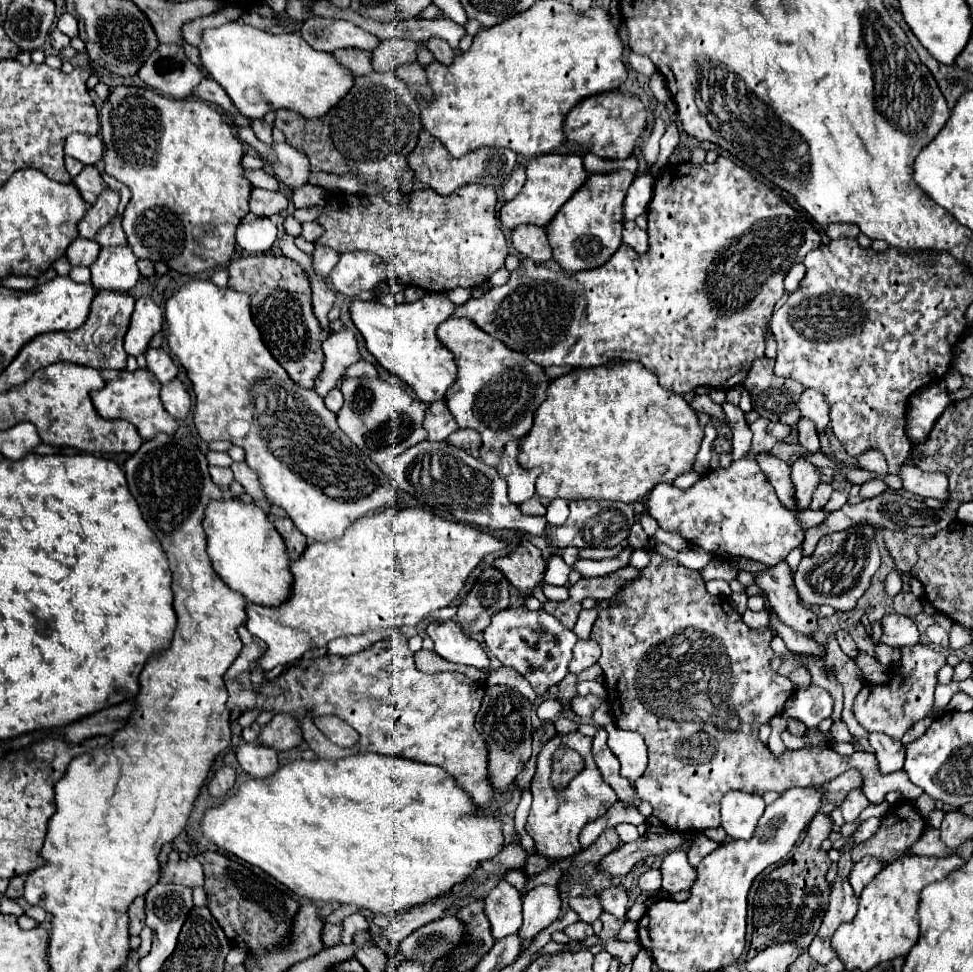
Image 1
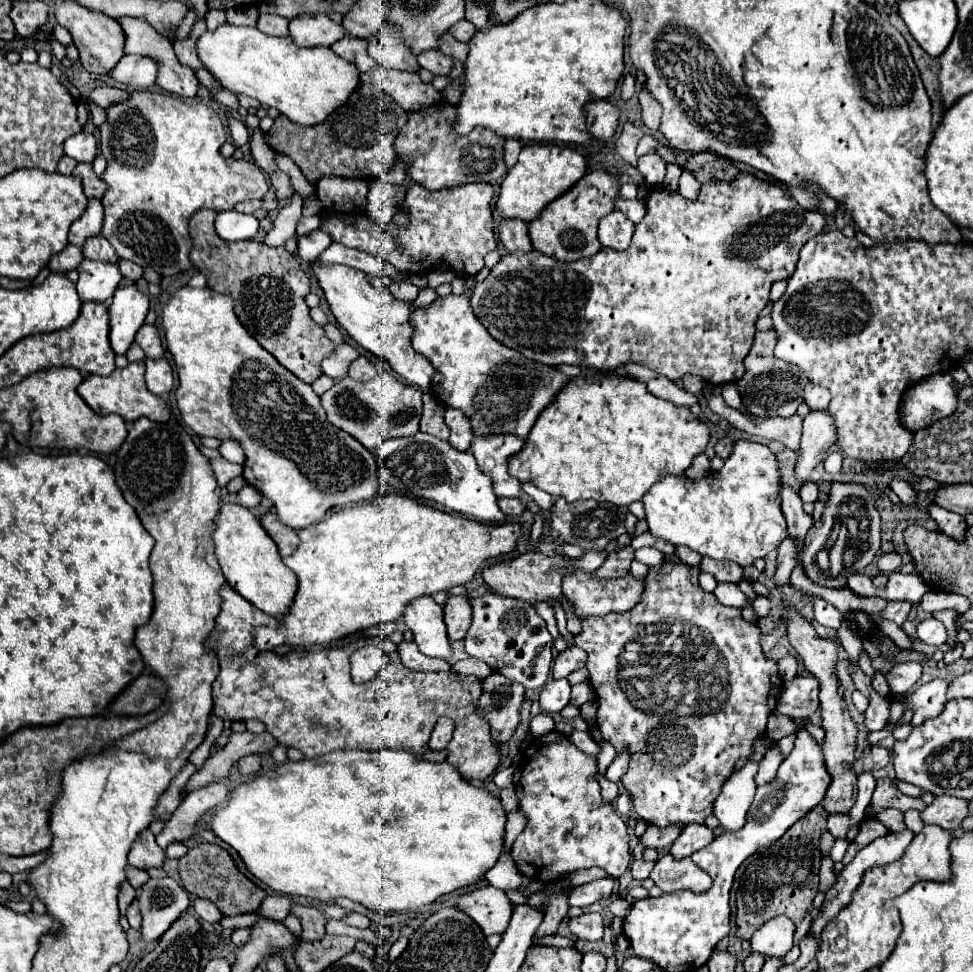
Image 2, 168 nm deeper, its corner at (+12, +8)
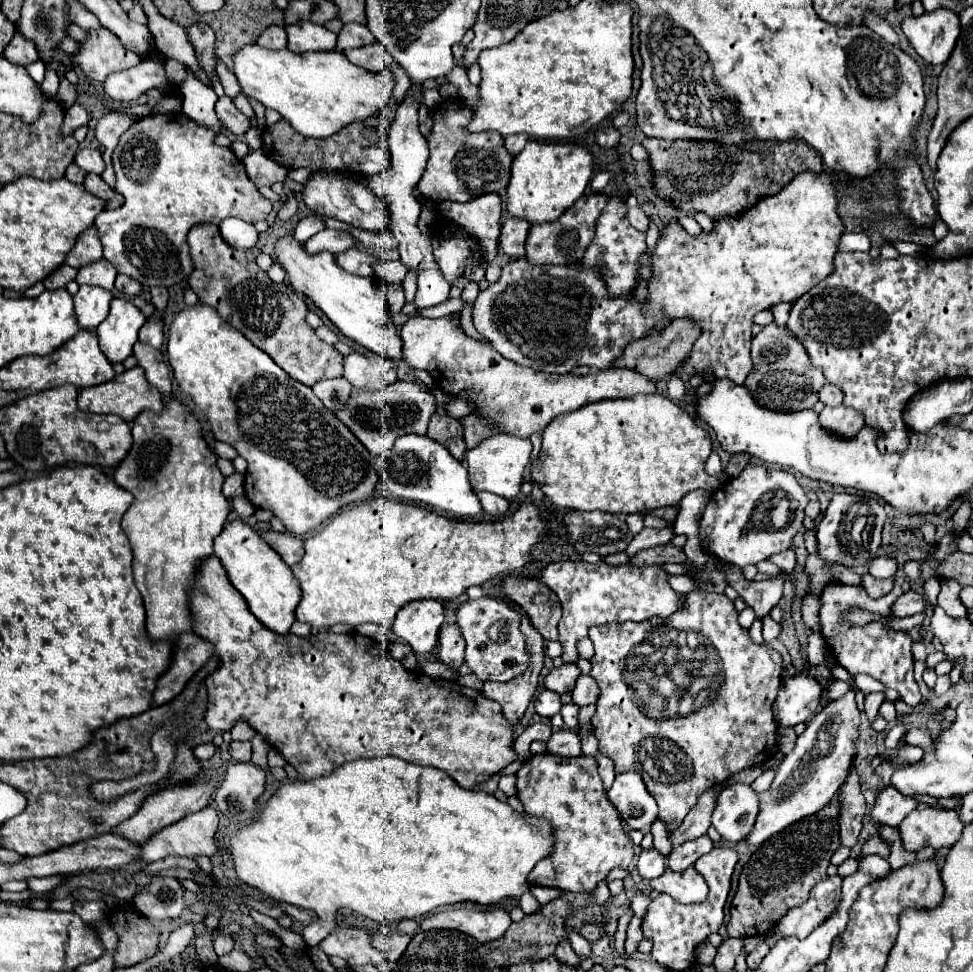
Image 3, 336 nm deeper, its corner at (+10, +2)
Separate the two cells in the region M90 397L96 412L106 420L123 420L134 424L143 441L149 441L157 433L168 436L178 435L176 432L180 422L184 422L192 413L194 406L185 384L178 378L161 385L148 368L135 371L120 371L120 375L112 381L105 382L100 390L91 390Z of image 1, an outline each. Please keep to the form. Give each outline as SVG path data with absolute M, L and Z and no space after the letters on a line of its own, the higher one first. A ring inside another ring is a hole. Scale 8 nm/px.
M148 368L135 371L120 371L120 375L112 381L105 382L100 390L91 390L90 397L96 412L106 420L123 420L134 424L143 441L149 441L157 436L157 433L165 433L168 436L178 435L176 432L180 421L169 415L162 406L160 400L160 381Z
M178 378L169 381L160 388L160 400L167 413L175 420L184 422L192 413L194 406L185 384Z

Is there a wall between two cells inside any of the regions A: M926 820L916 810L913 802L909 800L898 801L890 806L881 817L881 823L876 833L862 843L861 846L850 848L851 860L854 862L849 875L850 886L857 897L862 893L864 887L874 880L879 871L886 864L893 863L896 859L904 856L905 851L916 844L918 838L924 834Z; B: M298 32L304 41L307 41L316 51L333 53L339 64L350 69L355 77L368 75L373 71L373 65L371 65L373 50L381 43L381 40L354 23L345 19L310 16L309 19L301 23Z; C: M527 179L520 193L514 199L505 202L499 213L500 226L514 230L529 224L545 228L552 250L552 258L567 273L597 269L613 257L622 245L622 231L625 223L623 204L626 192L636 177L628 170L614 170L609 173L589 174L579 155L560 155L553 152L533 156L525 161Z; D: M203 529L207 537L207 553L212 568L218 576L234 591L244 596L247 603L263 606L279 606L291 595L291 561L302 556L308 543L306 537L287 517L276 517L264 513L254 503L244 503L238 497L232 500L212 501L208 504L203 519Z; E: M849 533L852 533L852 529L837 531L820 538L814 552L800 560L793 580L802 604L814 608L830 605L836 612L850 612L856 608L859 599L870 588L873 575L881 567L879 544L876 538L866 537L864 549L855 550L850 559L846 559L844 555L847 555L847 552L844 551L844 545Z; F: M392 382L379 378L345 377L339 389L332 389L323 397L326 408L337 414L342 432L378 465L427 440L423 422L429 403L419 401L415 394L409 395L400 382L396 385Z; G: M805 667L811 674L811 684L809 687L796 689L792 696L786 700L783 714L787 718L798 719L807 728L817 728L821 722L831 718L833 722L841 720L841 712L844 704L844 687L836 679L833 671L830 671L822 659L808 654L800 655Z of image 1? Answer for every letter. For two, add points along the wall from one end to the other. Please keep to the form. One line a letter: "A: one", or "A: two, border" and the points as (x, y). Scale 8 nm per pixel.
A: two, border (854, 862), (869, 854), (883, 859), (887, 863)
B: two, border (372, 52), (362, 48), (344, 47), (338, 48), (333, 54)
C: two, border (589, 174), (581, 186), (544, 227)
D: two, border (270, 515), (268, 518), (283, 540), (291, 560)
E: one
F: two, border (340, 388), (342, 403), (337, 414)
G: two, border (811, 684), (821, 686), (832, 698), (833, 704), (830, 717)

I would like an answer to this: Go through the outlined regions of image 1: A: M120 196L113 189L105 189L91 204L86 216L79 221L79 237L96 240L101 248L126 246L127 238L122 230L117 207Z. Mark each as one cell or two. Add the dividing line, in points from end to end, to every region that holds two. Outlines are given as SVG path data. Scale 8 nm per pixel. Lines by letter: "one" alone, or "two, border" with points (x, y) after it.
A: two, border (118, 216), (105, 224), (94, 235), (95, 239)

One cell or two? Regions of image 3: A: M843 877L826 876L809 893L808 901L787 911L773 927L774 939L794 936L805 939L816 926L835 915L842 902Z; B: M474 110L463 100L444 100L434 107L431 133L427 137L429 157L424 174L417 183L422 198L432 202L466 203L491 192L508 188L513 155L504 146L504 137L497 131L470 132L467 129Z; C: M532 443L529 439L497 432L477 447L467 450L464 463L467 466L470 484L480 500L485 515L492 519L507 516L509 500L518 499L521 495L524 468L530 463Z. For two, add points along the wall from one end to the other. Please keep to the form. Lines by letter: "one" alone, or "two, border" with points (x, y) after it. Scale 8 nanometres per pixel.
A: one
B: one
C: two, border (475, 492), (492, 492), (508, 500)

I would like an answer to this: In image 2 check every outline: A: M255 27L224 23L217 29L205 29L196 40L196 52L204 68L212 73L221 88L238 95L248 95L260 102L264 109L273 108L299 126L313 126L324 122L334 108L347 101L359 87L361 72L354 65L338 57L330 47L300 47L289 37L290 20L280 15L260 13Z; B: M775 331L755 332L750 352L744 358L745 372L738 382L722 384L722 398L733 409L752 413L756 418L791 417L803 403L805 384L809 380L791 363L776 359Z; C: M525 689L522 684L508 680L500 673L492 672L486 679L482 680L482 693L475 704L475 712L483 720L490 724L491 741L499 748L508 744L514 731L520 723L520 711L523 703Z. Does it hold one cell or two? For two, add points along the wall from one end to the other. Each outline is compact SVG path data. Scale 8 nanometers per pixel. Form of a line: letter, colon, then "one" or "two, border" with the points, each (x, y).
A: two, border (255, 27), (268, 34), (288, 36)
B: two, border (737, 382), (736, 388), (742, 406), (746, 411)
C: one

